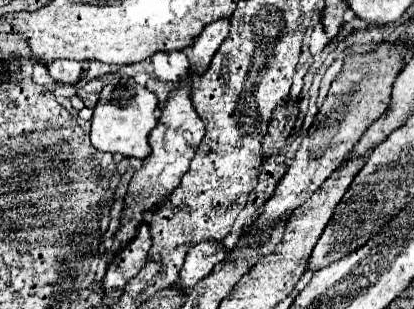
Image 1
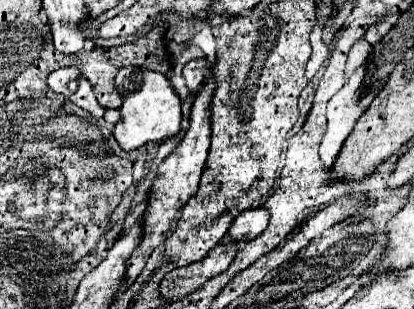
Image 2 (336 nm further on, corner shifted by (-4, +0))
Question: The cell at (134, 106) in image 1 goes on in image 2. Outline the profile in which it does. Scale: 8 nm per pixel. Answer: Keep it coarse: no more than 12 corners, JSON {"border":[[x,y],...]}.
{"border":[[128,66],[112,134],[122,150],[178,134],[180,98],[164,74]]}

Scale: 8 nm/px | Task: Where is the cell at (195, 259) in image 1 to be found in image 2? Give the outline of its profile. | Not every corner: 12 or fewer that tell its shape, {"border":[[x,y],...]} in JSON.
{"border":[[252,208],[234,218],[228,236],[244,244],[268,226],[268,212]]}

